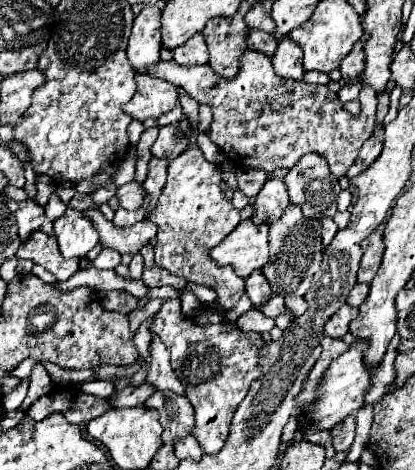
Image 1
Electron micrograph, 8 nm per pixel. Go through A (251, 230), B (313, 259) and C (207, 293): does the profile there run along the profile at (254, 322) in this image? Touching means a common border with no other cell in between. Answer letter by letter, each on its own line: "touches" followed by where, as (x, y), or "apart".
A: apart
B: apart
C: apart

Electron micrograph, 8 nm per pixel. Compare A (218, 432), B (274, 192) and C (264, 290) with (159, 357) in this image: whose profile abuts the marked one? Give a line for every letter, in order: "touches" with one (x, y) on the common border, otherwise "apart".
A: touches (169, 361)
B: apart
C: apart

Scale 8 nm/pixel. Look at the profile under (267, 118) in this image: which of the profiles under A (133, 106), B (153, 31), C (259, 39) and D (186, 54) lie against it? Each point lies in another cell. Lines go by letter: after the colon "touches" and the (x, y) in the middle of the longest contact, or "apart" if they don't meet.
A: touches (163, 79)
B: touches (153, 66)
C: touches (259, 51)
D: touches (188, 65)

